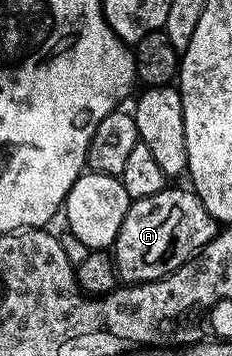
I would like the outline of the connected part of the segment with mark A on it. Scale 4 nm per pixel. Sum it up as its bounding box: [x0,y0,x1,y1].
[110,186,216,284]

